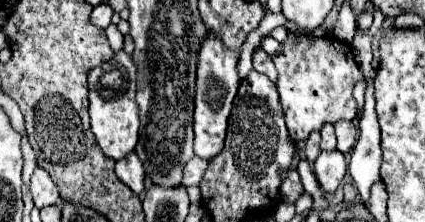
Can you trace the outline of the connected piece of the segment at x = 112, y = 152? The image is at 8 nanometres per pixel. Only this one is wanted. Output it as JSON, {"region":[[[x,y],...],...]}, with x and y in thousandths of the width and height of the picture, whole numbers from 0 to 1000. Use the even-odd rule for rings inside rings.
{"region":[[[282,230],[264,257],[264,275],[249,275],[245,293],[226,293],[226,311],[207,320],[207,437],[212,437],[212,554],[216,554],[216,599],[226,617],[226,644],[240,662],[245,698],[268,725],[296,707],[306,680],[315,680],[315,662],[325,644],[325,581],[329,581],[325,473],[315,455],[315,437],[320,437],[320,293],[311,284],[306,248]]]}

